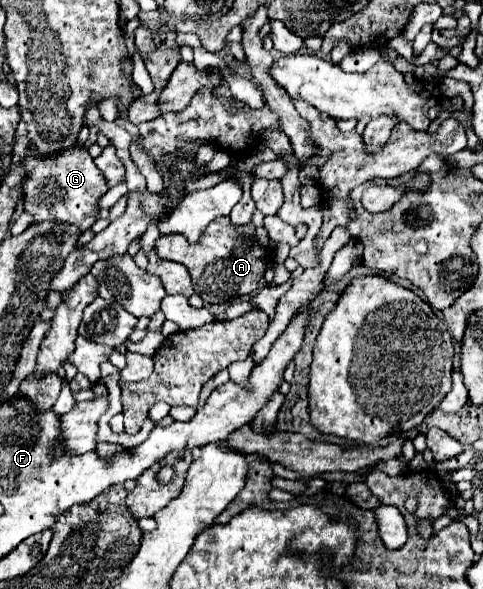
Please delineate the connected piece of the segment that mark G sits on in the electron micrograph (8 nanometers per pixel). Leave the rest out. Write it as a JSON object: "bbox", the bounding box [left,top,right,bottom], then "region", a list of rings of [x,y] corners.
{"bbox":[24,148,108,232],"region":[[[68,148],[58,156],[28,156],[24,160],[28,176],[24,178],[24,210],[34,216],[36,222],[68,222],[82,232],[88,230],[100,214],[100,198],[108,192],[106,178],[98,172],[92,156],[86,148]]]}

